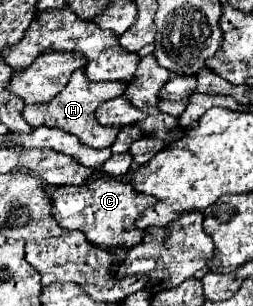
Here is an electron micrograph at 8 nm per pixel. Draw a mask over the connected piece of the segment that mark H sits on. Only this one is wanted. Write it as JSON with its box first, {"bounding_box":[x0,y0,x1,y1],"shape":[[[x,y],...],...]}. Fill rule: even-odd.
{"bounding_box":[22,69,128,149],"shape":[[[78,69],[72,73],[68,85],[52,101],[42,103],[42,105],[26,105],[22,115],[24,115],[26,123],[32,125],[34,129],[36,127],[58,127],[66,133],[76,135],[84,145],[90,145],[94,149],[104,149],[114,143],[116,135],[120,133],[120,127],[102,127],[98,123],[98,119],[94,117],[94,111],[104,101],[124,95],[126,87],[128,87],[128,83],[118,83],[118,81],[100,81],[100,83],[90,81],[90,79],[86,79],[86,73],[82,69]]]}

